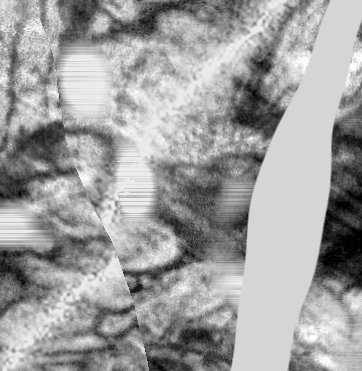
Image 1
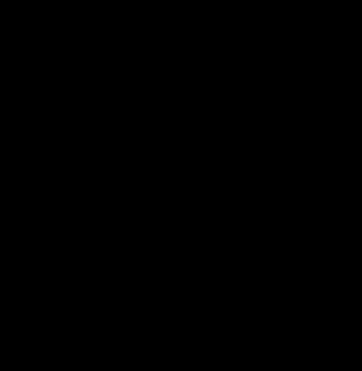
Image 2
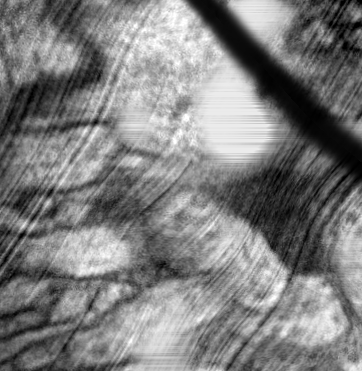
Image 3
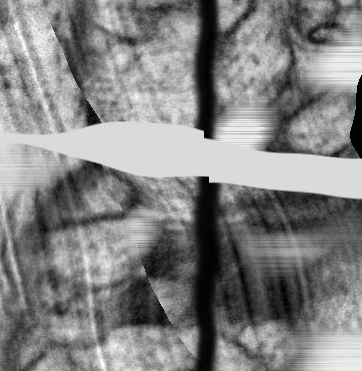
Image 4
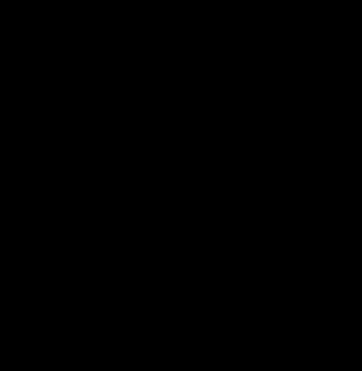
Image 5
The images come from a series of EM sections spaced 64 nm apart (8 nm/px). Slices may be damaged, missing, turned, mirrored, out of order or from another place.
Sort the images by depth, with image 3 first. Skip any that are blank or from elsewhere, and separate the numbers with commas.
3, 1, 4

